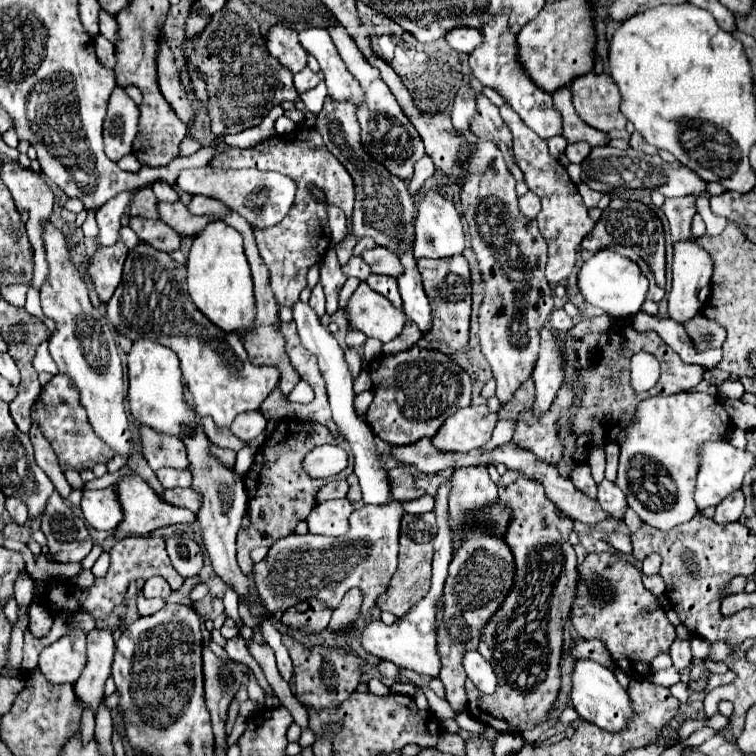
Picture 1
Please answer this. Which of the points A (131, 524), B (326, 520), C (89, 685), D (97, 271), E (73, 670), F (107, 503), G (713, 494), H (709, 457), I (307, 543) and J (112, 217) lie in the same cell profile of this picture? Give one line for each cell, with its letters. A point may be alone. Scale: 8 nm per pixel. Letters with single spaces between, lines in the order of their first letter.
A
B
C
D
E
F
G H
I
J

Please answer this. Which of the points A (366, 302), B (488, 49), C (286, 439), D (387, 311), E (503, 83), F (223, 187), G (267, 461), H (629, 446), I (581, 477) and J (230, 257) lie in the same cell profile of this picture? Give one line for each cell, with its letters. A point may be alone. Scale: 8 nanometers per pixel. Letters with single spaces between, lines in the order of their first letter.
A D
B E
C G
F
H
I
J

